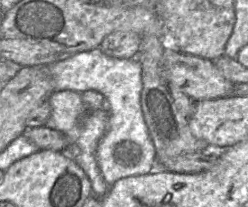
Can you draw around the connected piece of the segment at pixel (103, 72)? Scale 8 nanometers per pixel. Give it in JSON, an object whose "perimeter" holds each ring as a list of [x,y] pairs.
{"perimeter":[[[100,48],[80,52],[47,65],[54,91],[70,90],[82,93],[95,90],[102,93],[109,113],[108,128],[100,140],[96,159],[105,182],[111,186],[119,179],[150,173],[157,163],[157,153],[149,134],[141,107],[142,77],[138,57],[121,59],[108,56]]]}

